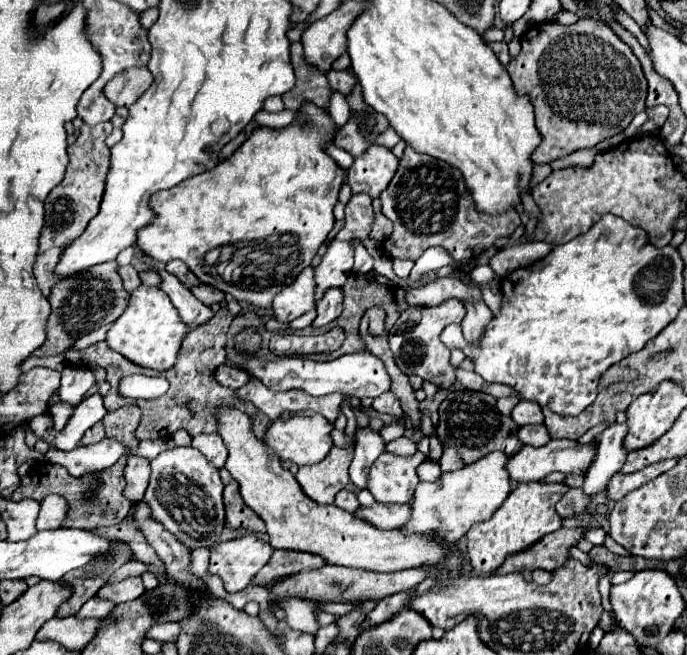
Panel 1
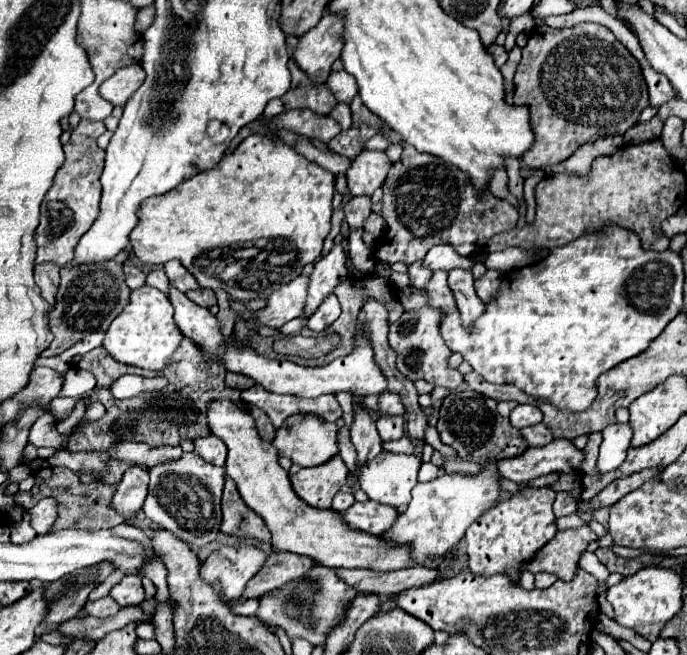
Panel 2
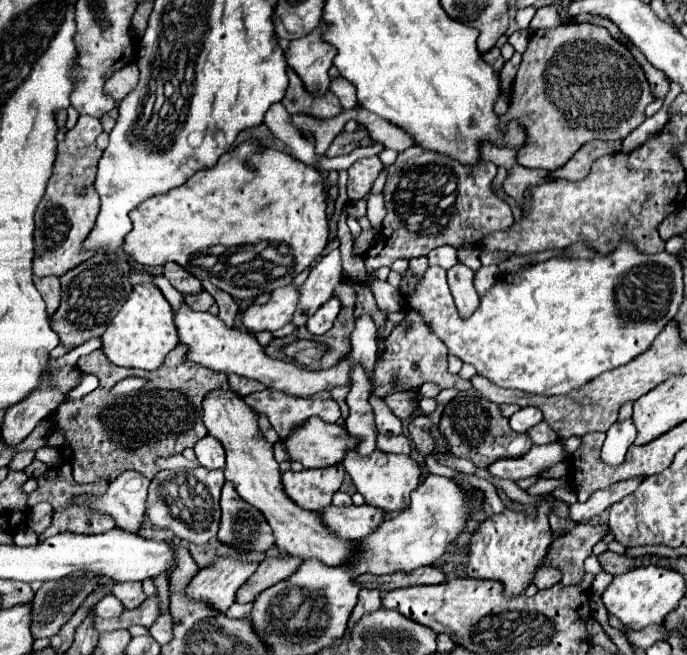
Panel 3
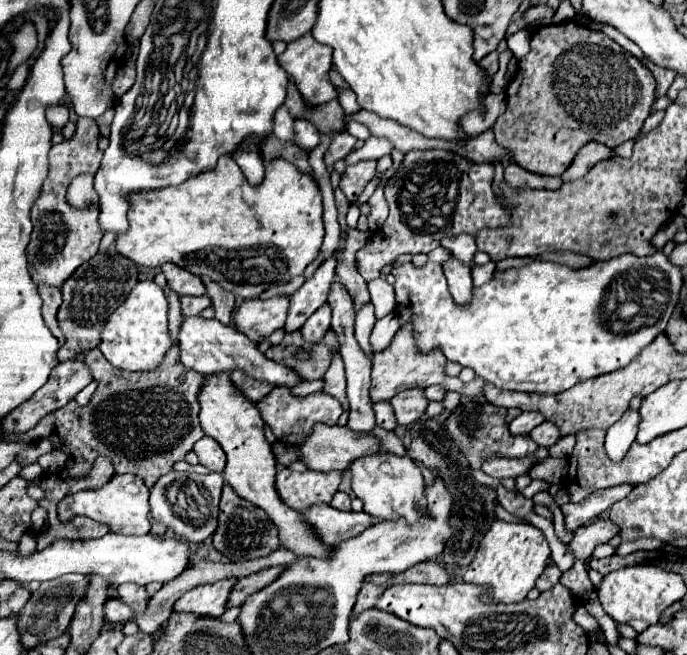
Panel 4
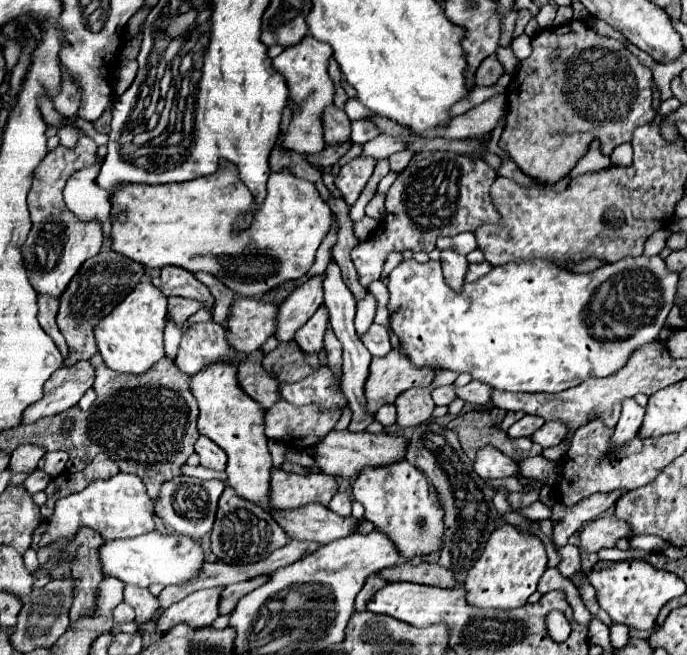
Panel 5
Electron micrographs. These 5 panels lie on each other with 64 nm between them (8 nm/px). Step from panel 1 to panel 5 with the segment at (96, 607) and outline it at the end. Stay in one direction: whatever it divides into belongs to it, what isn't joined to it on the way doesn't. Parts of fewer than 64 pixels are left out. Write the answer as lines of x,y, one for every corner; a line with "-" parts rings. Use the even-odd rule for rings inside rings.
120,602
120,604
114,608
112,618
114,618
114,624
116,624
116,626
120,626
120,624
124,624
124,622
132,622
132,620
134,620
134,610
132,610
126,602

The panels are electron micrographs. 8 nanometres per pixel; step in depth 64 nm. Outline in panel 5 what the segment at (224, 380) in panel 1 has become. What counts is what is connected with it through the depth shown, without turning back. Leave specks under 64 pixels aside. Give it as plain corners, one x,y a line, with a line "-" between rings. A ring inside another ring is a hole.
260,348
248,354
242,364
238,364
238,384
252,400
256,400
264,408
270,408
280,396
280,382
272,380
266,372
262,372
263,357
264,353

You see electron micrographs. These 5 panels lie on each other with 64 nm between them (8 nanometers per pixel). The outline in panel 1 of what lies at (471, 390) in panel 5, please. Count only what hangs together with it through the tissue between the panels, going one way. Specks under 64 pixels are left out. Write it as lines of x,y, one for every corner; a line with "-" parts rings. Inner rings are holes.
450,298
438,306
410,306
402,312
394,328
390,330
390,350
394,352
394,360
398,368
406,374
418,374
424,380
430,380
438,388
448,388
456,376
450,364
450,350
442,344
440,332
454,322
464,318
464,304
462,300

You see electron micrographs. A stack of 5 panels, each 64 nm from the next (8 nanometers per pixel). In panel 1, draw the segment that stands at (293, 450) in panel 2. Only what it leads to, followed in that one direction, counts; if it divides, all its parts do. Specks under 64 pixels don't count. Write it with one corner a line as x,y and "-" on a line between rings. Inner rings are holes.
318,412
288,414
288,416
280,416
280,420
274,420
268,424
262,440
268,448
274,450
274,454
280,460
290,460
298,466
304,466
304,464
314,464
328,454
328,450
332,448
330,430
332,430
332,424
328,420
324,420
324,416
320,416

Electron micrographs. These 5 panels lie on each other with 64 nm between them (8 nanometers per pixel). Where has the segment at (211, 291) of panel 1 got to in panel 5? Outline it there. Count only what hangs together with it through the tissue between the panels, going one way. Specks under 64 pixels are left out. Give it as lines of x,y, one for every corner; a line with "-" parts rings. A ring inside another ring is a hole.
180,296
168,298
168,316
176,324
184,324
200,308
204,308
204,304
196,304
196,300
188,300
188,298
180,298

